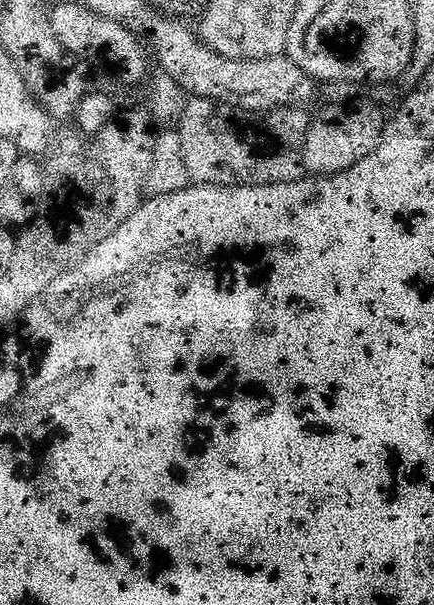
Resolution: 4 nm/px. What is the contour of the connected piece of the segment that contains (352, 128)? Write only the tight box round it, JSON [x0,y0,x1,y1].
[303,99,385,175]

